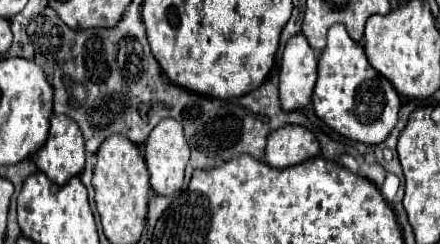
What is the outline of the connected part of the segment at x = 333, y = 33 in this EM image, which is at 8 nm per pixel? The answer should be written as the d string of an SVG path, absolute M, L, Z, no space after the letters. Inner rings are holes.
M342 24L330 28L328 44L318 60L318 80L312 94L316 116L338 134L368 146L376 146L394 130L400 104L402 100L394 86L370 66L364 46L354 42Z

